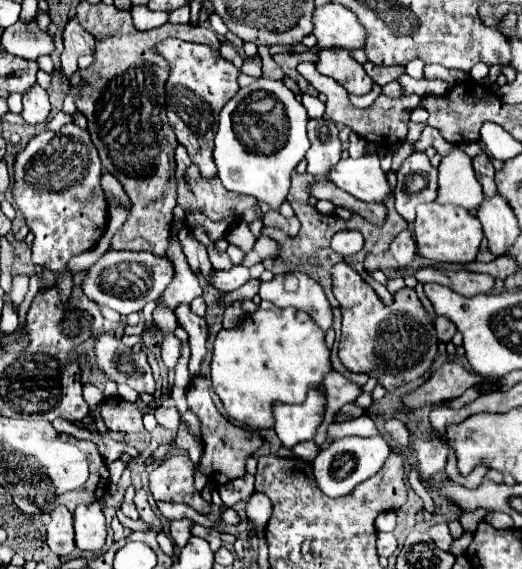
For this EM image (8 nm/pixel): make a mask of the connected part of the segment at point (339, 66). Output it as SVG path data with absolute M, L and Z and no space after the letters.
M322 50L320 60L316 62L316 70L324 76L334 78L338 84L342 84L350 94L368 94L372 88L370 76L364 72L364 68L346 56L346 52L330 52Z

